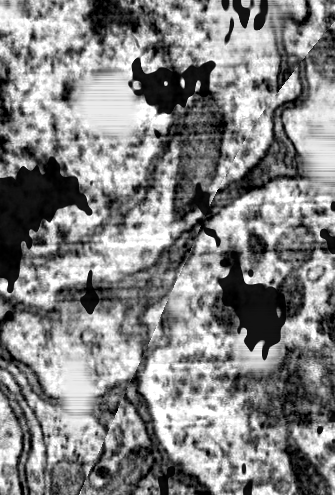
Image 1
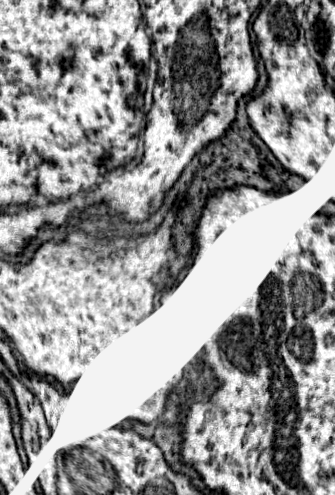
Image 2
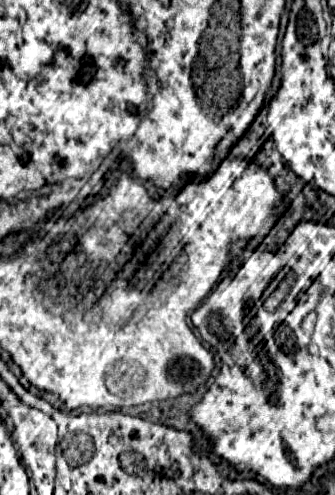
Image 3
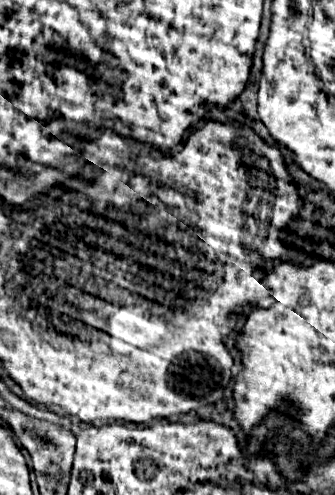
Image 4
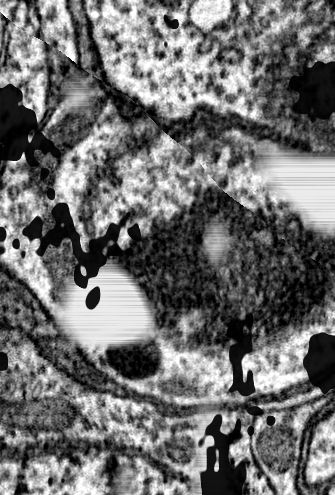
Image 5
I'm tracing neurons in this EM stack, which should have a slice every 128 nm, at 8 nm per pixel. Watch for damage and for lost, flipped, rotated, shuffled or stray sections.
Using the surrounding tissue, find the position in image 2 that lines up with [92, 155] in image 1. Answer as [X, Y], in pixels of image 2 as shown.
[93, 130]

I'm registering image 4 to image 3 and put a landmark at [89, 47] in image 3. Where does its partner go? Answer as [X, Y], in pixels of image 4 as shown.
[78, 39]

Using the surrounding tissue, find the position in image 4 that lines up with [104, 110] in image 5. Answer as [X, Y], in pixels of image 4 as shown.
[202, 114]

